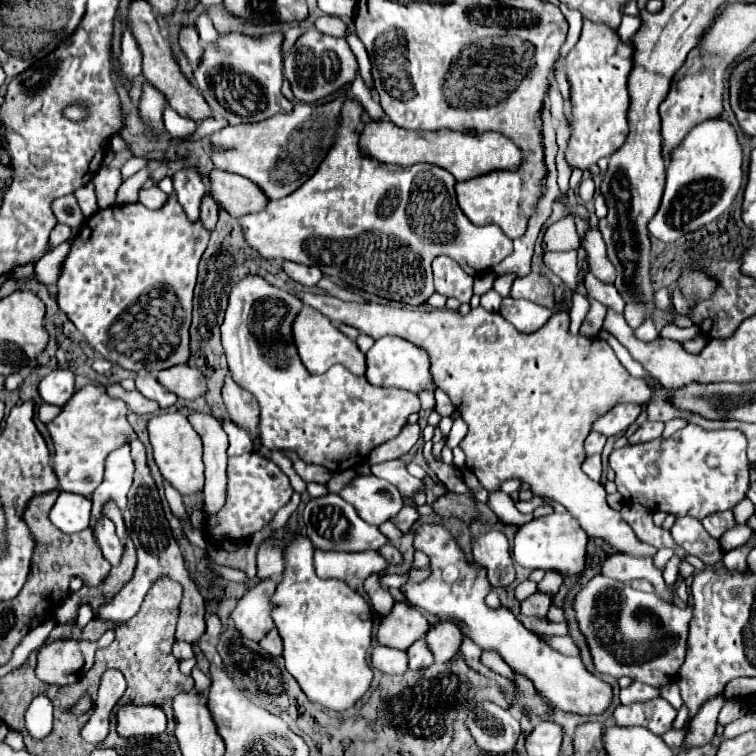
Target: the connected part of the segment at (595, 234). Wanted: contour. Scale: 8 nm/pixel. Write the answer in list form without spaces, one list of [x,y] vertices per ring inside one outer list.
[[[598,230],[586,232],[586,236],[582,240],[582,248],[588,252],[590,272],[602,282],[614,282],[616,272],[614,272],[614,266],[606,258],[606,246],[604,246],[604,240],[600,238]]]

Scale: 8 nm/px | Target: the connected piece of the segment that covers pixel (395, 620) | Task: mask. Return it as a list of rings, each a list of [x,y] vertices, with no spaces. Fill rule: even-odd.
[[[394,602],[392,610],[380,616],[376,640],[382,646],[406,650],[428,632],[428,620],[408,602]]]

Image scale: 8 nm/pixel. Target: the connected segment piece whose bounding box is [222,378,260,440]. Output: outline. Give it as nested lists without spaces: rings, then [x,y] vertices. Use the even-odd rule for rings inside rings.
[[[232,378],[224,380],[224,390],[222,390],[222,398],[226,402],[228,408],[228,416],[232,418],[232,422],[240,428],[244,428],[246,432],[250,432],[250,438],[256,440],[260,436],[260,410],[256,406],[256,400],[252,398],[252,394],[248,394],[246,390],[240,390]]]

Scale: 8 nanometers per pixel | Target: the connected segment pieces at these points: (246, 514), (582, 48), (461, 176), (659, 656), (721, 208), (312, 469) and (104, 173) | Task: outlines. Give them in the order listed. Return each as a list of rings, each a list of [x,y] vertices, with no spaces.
[[[256,452],[228,458],[228,500],[216,518],[208,518],[208,528],[216,522],[216,528],[210,530],[212,542],[220,544],[222,540],[246,540],[254,532],[262,530],[262,526],[274,518],[292,494],[294,490],[286,474],[274,462],[260,458]]]
[[[584,22],[582,36],[574,50],[566,56],[566,78],[570,84],[570,140],[564,150],[564,160],[570,168],[586,170],[604,156],[614,154],[628,136],[626,110],[630,104],[626,78],[632,68],[632,42],[624,44],[610,32],[608,26]]]
[[[366,122],[366,128],[360,136],[360,146],[368,156],[384,162],[384,164],[398,164],[398,166],[412,166],[418,162],[436,164],[450,174],[458,182],[472,180],[482,174],[490,174],[492,170],[520,170],[524,162],[522,150],[508,140],[504,134],[498,132],[454,132],[454,130],[436,130],[436,132],[422,132],[422,130],[404,130],[394,126],[392,122]]]
[[[594,576],[576,596],[574,608],[598,672],[614,678],[628,676],[656,688],[676,680],[686,658],[688,622],[692,618],[690,606],[686,610],[664,606],[656,594],[638,592],[630,584],[606,576]]]
[[[706,120],[694,126],[686,138],[670,150],[666,166],[666,186],[662,204],[656,216],[648,222],[652,236],[664,242],[674,242],[680,236],[694,232],[716,220],[732,204],[742,186],[742,148],[736,140],[732,124],[726,120]]]
[[[282,450],[290,460],[292,460],[292,466],[296,470],[296,474],[304,480],[304,482],[328,482],[332,472],[330,470],[324,470],[322,466],[312,466],[312,464],[306,464],[306,462],[300,462],[300,458],[292,452],[292,450]]]
[[[101,167],[92,178],[98,196],[98,206],[108,208],[114,204],[114,194],[122,182],[122,174],[118,168]]]

